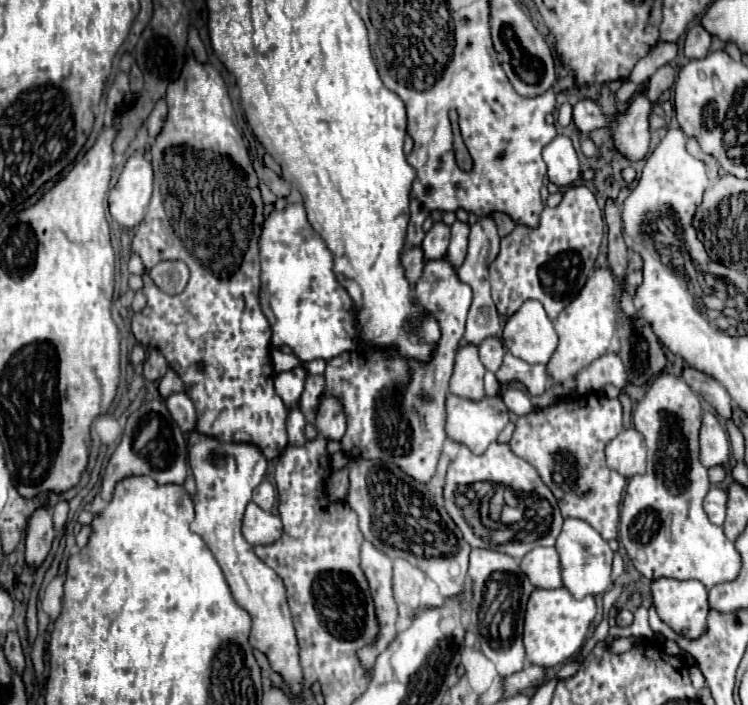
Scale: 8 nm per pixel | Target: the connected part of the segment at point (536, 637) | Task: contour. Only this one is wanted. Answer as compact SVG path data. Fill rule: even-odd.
M564 587L560 589L534 589L526 605L524 617L524 649L532 665L554 667L570 661L584 645L590 623L596 615L594 597L574 599Z

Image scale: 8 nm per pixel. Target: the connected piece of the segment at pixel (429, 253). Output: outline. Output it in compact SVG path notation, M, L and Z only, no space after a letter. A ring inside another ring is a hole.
M434 223L432 229L426 233L424 241L422 241L422 253L424 253L424 261L432 261L432 259L442 259L446 255L448 249L448 241L450 241L450 227L440 223Z

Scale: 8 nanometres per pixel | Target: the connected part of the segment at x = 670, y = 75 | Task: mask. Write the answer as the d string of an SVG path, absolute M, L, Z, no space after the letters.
M662 65L662 67L650 77L650 81L648 81L648 89L650 89L648 97L650 97L652 101L658 99L660 93L664 93L666 89L670 89L670 87L674 85L674 77L676 77L674 69L672 69L670 65Z

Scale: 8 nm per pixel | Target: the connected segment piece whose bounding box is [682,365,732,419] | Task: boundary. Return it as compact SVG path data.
M684 367L682 369L682 379L696 391L700 393L716 411L722 419L732 417L732 403L728 391L710 375L694 369L694 367Z

